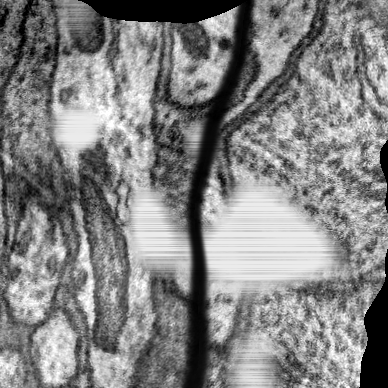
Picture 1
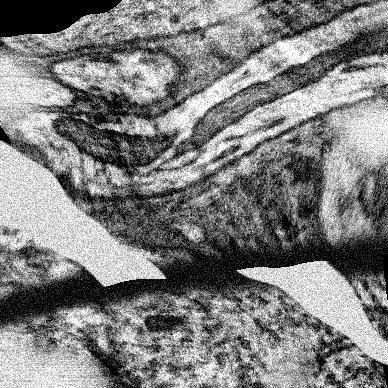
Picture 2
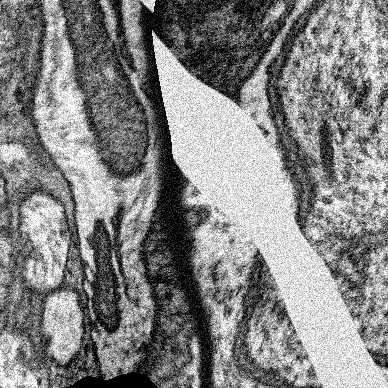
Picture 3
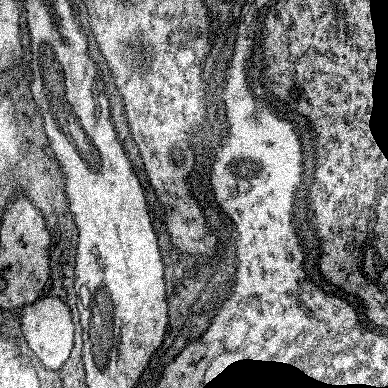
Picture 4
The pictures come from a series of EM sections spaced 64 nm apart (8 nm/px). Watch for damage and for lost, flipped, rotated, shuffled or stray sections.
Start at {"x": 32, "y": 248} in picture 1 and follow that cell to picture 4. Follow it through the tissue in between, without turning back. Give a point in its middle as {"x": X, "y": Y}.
{"x": 24, "y": 260}

